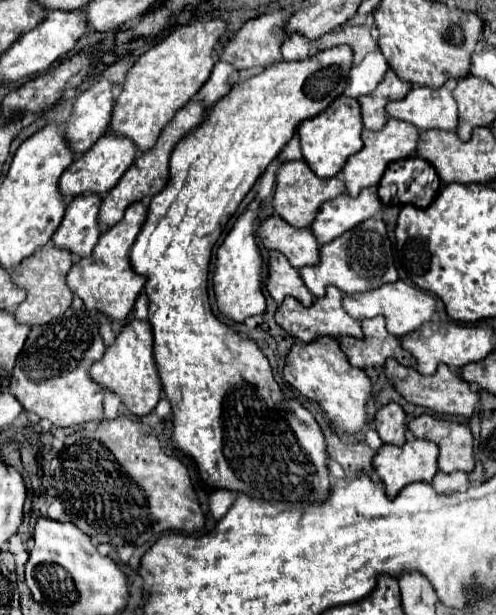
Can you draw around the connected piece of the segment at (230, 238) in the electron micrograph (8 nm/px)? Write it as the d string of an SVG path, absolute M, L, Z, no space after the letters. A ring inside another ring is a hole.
M255 201L251 207L245 209L237 217L237 221L231 227L231 233L227 233L225 241L217 249L217 261L215 261L215 273L213 273L213 291L217 299L217 307L221 313L225 313L229 319L243 323L251 315L259 315L265 311L265 295L263 295L263 255L257 247L255 239L255 223L261 213L261 203Z

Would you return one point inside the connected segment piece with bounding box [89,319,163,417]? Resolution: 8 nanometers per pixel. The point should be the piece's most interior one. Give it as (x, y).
(127, 368)

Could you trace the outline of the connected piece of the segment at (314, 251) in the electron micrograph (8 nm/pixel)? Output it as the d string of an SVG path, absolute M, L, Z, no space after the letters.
M279 215L261 221L259 239L267 249L281 251L295 269L319 263L319 243L311 229L295 229Z

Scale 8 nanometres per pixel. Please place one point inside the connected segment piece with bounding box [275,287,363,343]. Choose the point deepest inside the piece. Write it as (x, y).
(326, 316)

